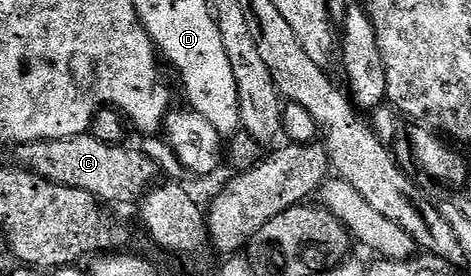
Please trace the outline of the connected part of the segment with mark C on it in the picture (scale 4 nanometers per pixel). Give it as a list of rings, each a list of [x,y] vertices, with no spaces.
[[[92,133],[85,135],[74,135],[64,139],[37,139],[32,143],[24,143],[18,148],[18,162],[22,166],[33,170],[41,177],[53,181],[57,185],[65,185],[73,189],[81,189],[85,193],[94,195],[96,199],[104,204],[131,203],[142,200],[145,192],[156,182],[157,166],[150,160],[138,146],[123,147],[122,142],[106,143],[99,140]]]

